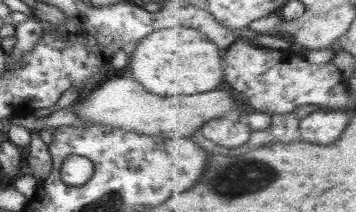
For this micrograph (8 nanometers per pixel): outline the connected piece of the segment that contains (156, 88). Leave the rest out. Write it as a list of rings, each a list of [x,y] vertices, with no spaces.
[[[190,27],[162,29],[146,35],[130,55],[130,77],[138,81],[148,93],[166,95],[196,95],[214,91],[224,81],[222,57],[216,43],[200,30]]]

